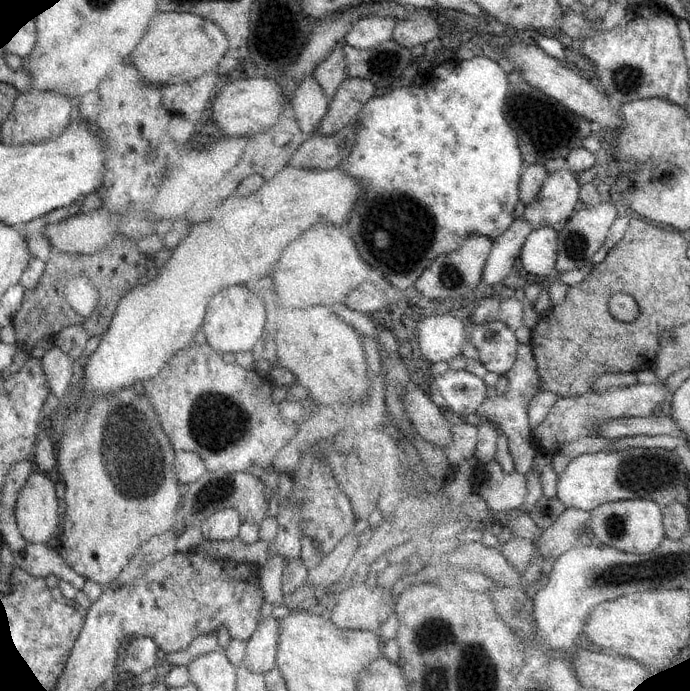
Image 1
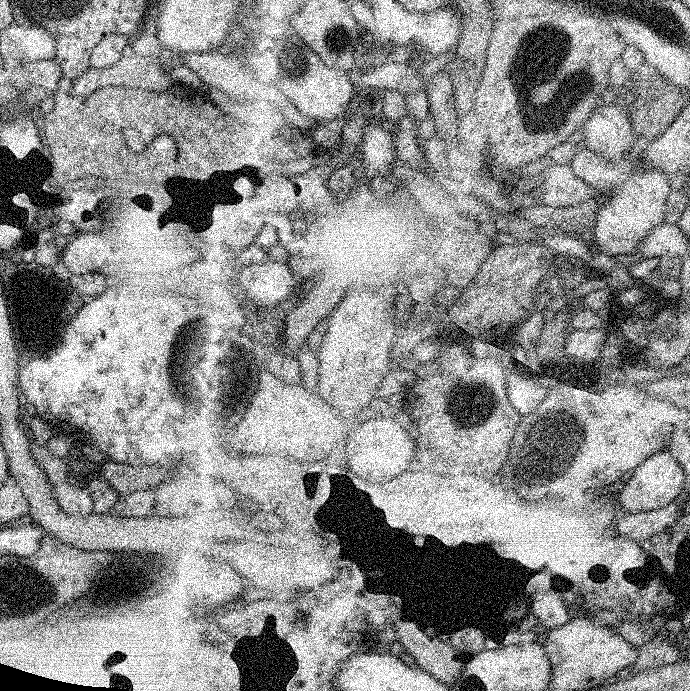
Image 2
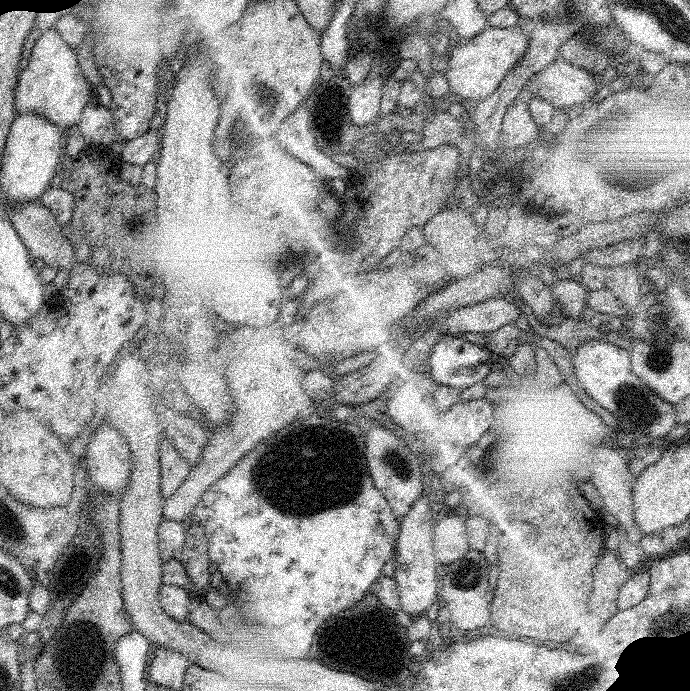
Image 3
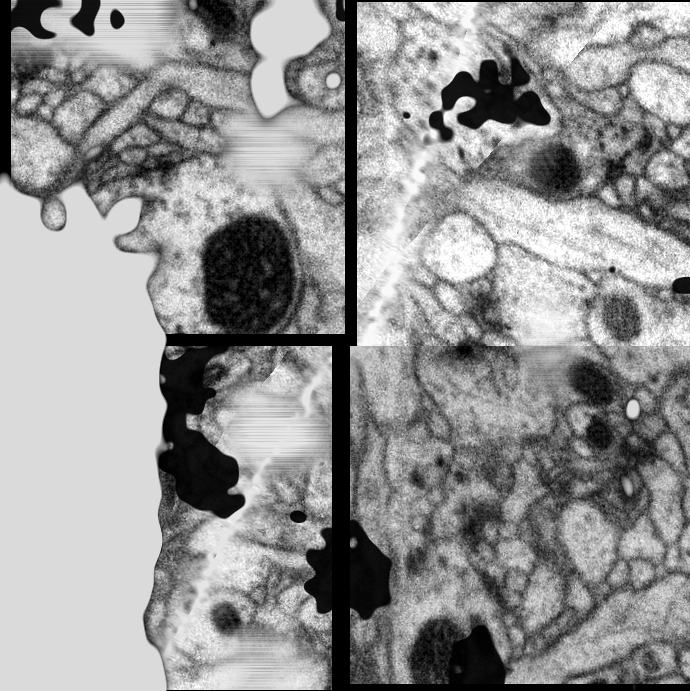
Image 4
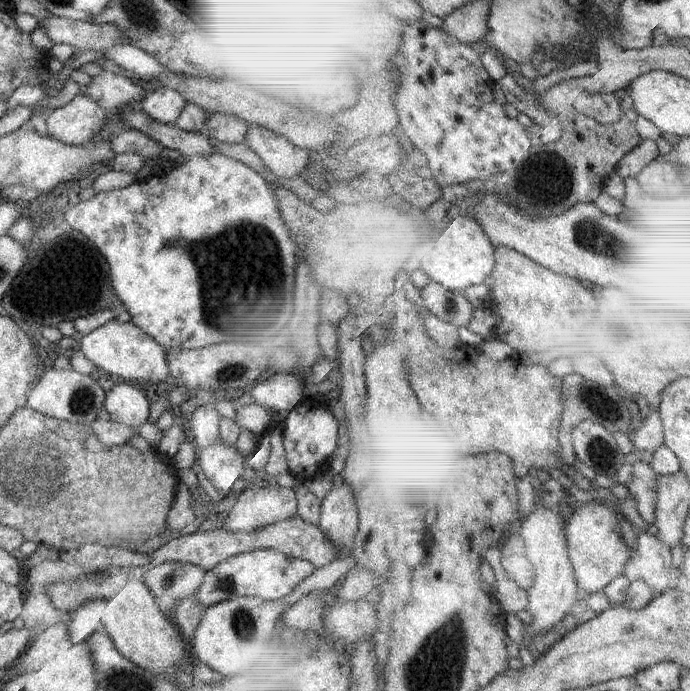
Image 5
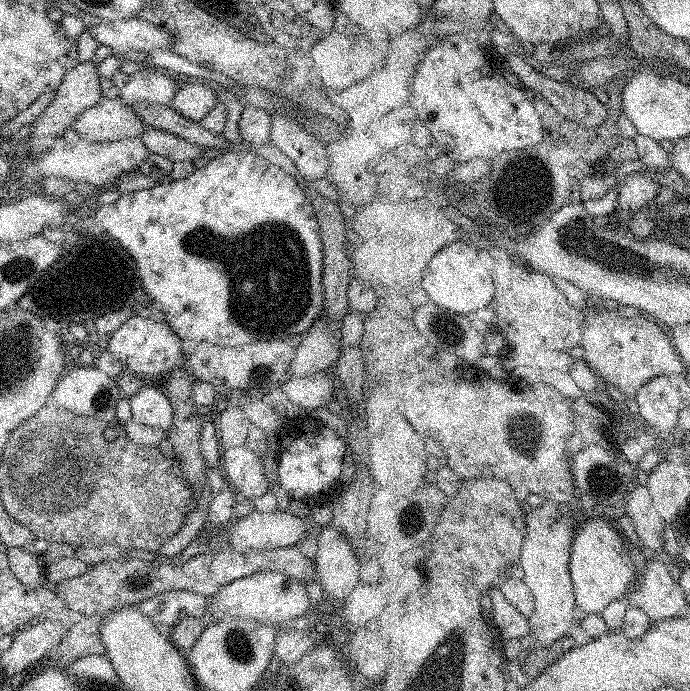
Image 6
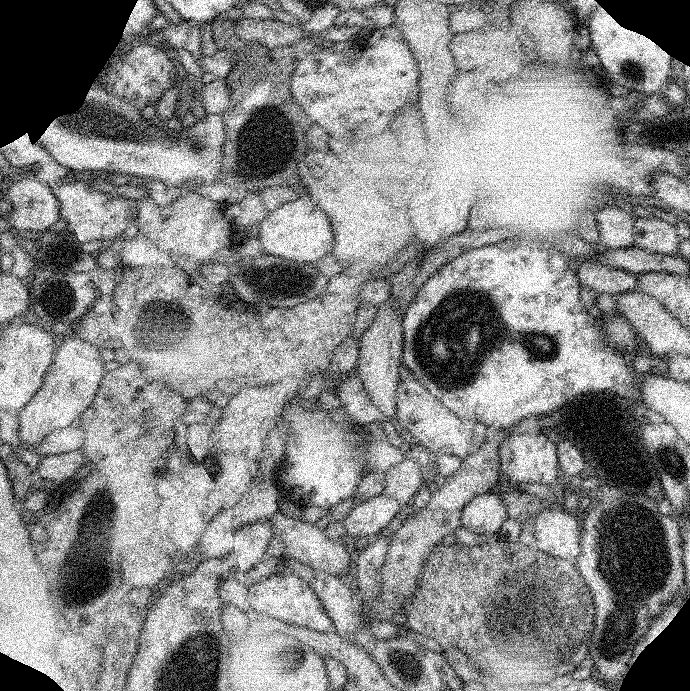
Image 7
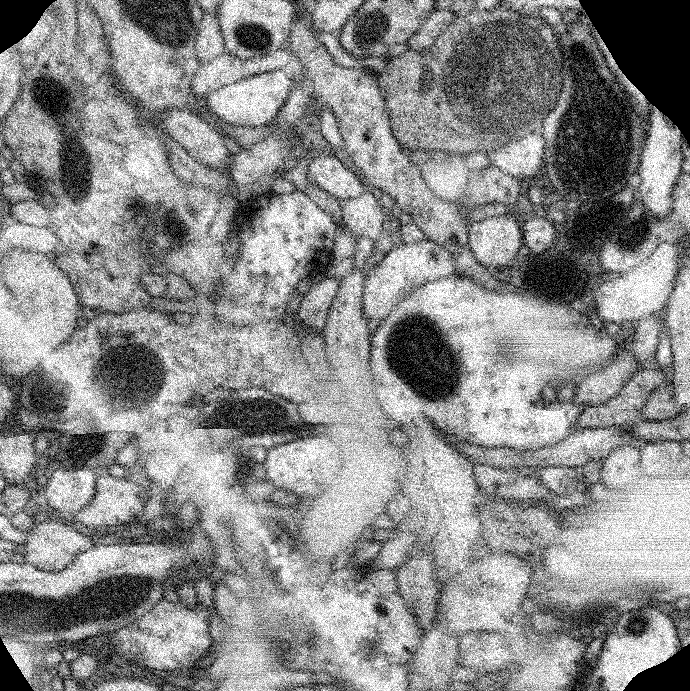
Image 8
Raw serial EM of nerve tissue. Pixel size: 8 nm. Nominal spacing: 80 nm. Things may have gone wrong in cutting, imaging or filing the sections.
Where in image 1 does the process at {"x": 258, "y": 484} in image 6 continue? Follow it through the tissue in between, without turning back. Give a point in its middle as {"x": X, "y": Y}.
{"x": 494, "y": 342}

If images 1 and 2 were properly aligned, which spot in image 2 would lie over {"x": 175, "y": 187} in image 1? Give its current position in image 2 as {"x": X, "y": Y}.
{"x": 307, "y": 578}

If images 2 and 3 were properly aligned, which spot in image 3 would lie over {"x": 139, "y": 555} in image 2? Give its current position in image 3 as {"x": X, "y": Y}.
{"x": 120, "y": 541}

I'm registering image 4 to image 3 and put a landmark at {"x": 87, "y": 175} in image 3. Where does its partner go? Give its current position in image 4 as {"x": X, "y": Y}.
{"x": 619, "y": 135}

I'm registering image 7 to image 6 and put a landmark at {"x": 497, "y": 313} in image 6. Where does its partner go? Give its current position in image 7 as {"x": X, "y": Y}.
{"x": 252, "y": 242}

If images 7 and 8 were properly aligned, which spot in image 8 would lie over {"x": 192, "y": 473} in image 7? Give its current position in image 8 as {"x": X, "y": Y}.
{"x": 168, "y": 202}

